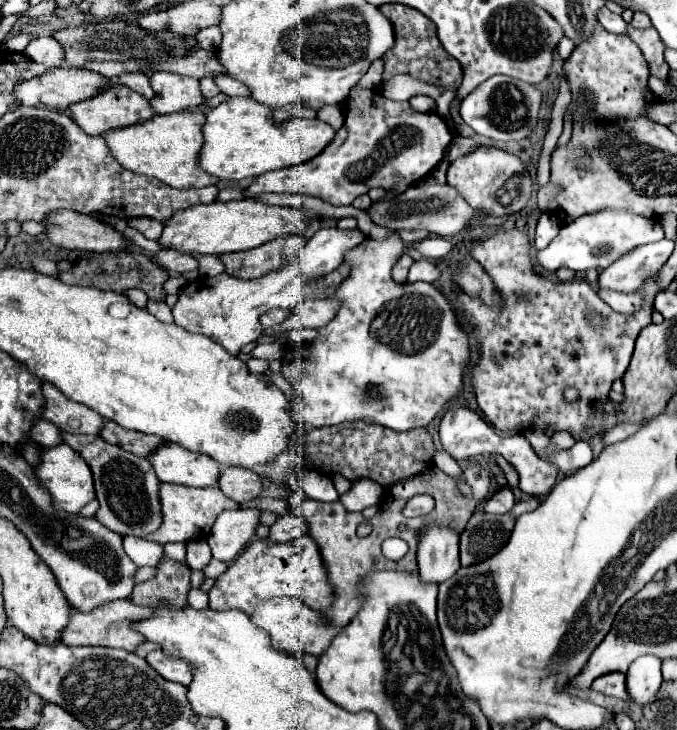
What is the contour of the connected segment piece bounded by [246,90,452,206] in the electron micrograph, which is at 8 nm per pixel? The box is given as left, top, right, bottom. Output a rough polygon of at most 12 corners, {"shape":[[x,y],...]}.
{"shape":[[352,90],[344,130],[246,196],[406,192],[452,142],[434,112]]}

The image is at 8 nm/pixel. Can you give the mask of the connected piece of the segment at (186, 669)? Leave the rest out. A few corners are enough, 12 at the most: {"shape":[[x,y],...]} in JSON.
{"shape":[[160,650],[146,656],[164,680],[192,682],[190,666],[184,660],[164,656]]}

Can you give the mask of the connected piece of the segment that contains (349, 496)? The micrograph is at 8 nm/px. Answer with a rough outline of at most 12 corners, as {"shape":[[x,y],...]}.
{"shape":[[356,480],[340,496],[348,512],[380,504],[384,488]]}

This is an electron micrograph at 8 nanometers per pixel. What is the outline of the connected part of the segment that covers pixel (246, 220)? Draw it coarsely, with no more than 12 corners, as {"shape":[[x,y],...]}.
{"shape":[[256,200],[198,204],[164,222],[158,244],[226,254],[304,234],[300,208]]}

